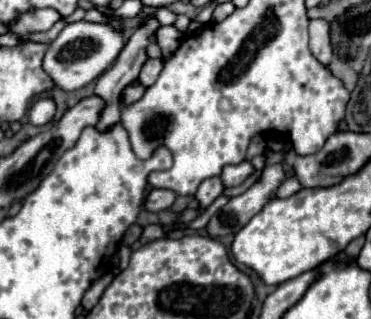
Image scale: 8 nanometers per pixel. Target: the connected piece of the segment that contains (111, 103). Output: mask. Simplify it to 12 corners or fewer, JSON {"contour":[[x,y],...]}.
{"contour":[[148,17],[116,63],[98,77],[94,93],[106,103],[96,129],[120,121],[120,93],[138,79],[146,45],[160,23]]}

